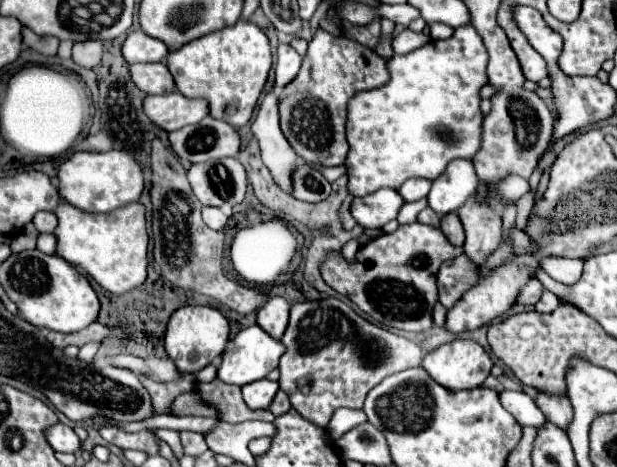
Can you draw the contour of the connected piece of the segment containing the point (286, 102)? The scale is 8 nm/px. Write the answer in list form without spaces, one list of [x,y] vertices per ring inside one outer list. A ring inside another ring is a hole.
[[[319,27],[309,41],[309,49],[303,57],[303,67],[299,75],[279,93],[283,135],[301,159],[325,167],[343,165],[349,151],[349,143],[345,137],[349,99],[355,97],[359,91],[383,87],[387,81],[387,59],[379,57],[373,49],[357,41],[331,35],[323,27]]]

